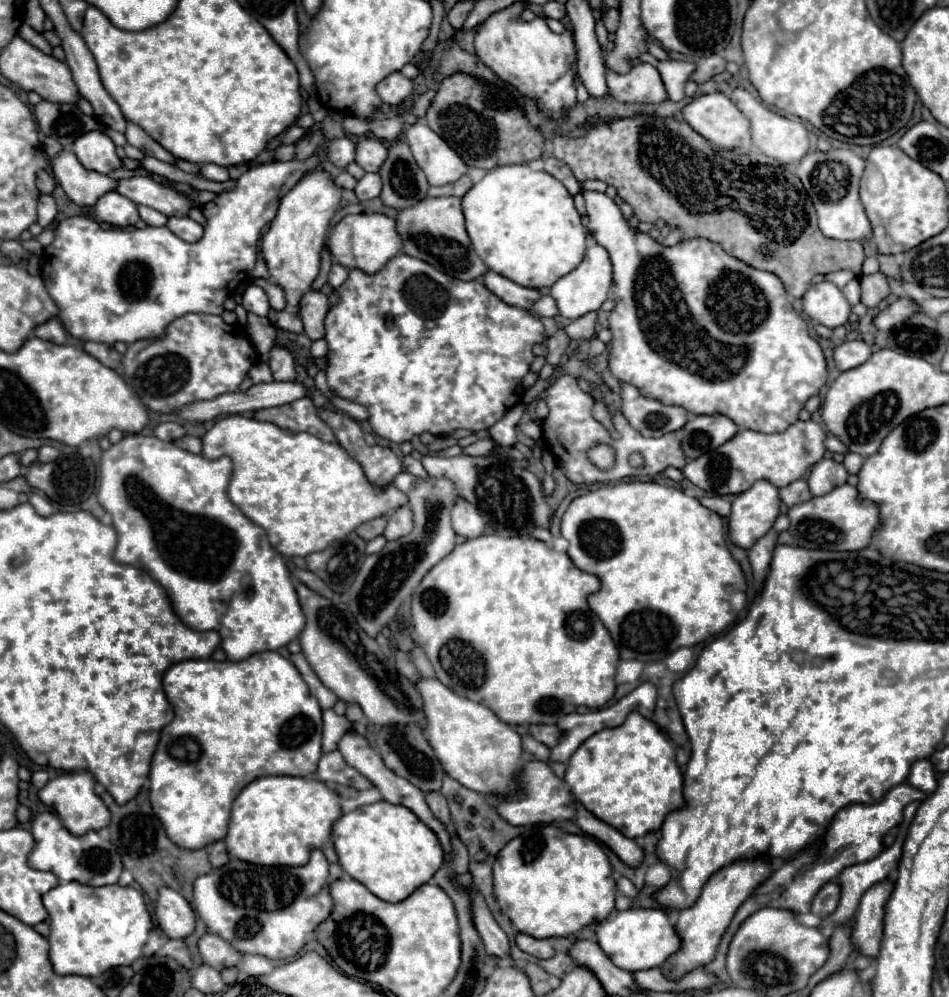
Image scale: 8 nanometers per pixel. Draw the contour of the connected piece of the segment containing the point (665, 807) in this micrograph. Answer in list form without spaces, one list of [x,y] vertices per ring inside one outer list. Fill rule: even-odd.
[[[632,712],[620,728],[604,728],[580,744],[568,762],[564,782],[586,810],[628,838],[660,830],[666,814],[684,804],[676,746],[638,712]]]

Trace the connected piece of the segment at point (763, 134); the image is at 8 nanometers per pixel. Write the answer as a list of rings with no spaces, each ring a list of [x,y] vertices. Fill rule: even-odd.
[[[736,88],[732,92],[732,102],[740,108],[740,112],[744,112],[744,116],[750,120],[750,128],[752,128],[752,140],[754,140],[754,146],[774,158],[778,164],[786,166],[790,162],[800,162],[808,148],[810,148],[810,140],[808,140],[808,130],[804,128],[802,122],[796,122],[796,120],[788,120],[772,110],[768,110],[760,100],[756,100],[748,90],[744,88]]]

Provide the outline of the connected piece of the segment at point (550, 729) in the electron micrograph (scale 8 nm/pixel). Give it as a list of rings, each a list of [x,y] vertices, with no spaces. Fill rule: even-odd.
[[[534,724],[530,726],[530,734],[540,740],[542,744],[546,746],[556,746],[560,742],[560,736],[562,736],[562,730],[558,726],[546,726],[546,724]]]

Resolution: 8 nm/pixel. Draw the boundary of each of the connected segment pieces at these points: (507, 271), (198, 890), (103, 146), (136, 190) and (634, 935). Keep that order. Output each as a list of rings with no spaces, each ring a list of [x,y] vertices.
[[[524,164],[496,168],[466,192],[462,198],[462,210],[476,254],[492,272],[498,272],[520,286],[550,288],[558,278],[572,272],[584,258],[586,234],[580,222],[580,214],[576,212],[568,190],[548,172],[536,172]]]
[[[312,850],[310,862],[304,866],[288,868],[288,866],[258,866],[238,858],[230,858],[230,862],[222,868],[216,868],[208,874],[202,874],[194,882],[194,912],[208,926],[210,934],[216,934],[228,940],[242,954],[262,954],[272,960],[284,960],[300,952],[306,944],[306,938],[314,932],[314,928],[328,918],[332,910],[332,900],[328,896],[328,862],[322,850]]]
[[[88,132],[88,136],[80,136],[74,142],[72,152],[78,156],[80,164],[86,170],[94,170],[100,174],[110,174],[122,168],[122,160],[116,154],[114,142],[104,132]]]
[[[146,176],[118,180],[116,190],[120,194],[124,194],[126,198],[130,198],[132,202],[150,206],[166,216],[188,216],[188,212],[198,206],[188,196],[184,196],[184,194],[176,192],[174,188],[160,184],[152,178],[146,178]]]
[[[644,908],[624,910],[624,912],[618,912],[616,918],[610,916],[604,922],[594,924],[594,932],[600,948],[610,956],[610,960],[618,968],[624,968],[630,972],[662,966],[682,946],[682,940],[676,934],[674,924],[670,924],[664,910],[644,910]]]

